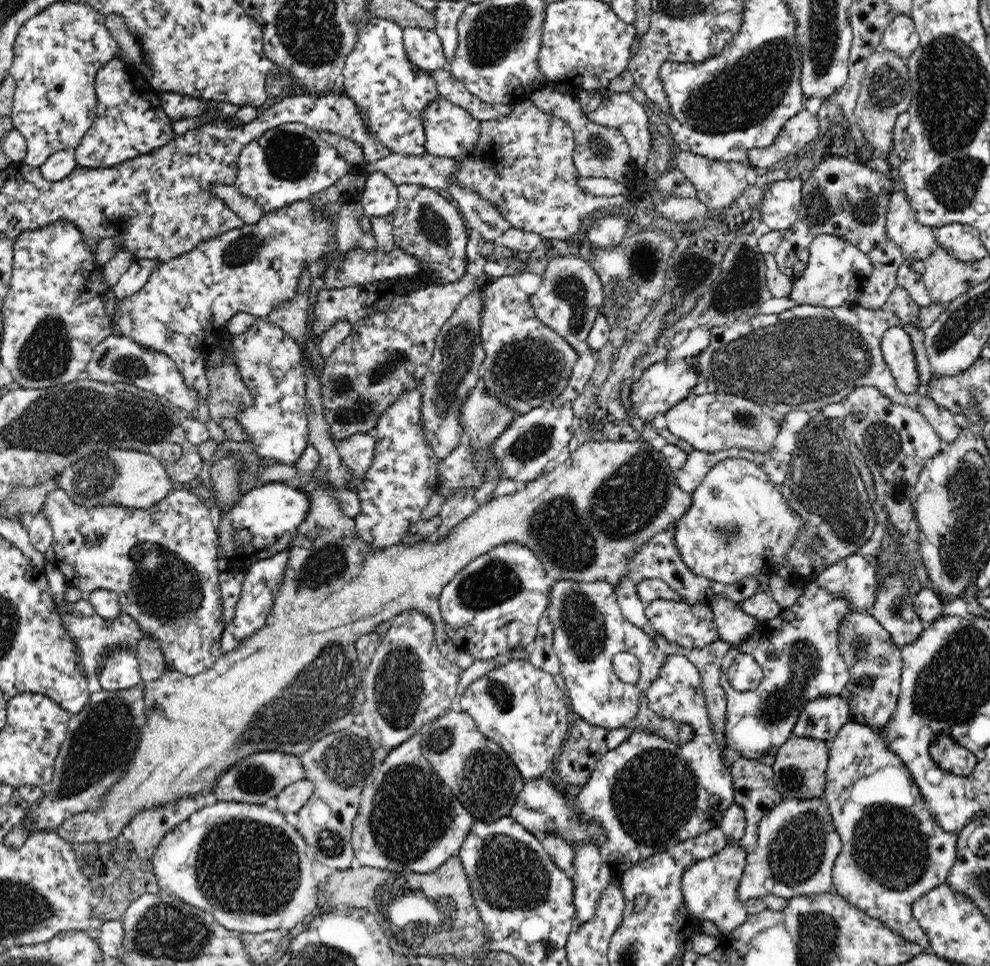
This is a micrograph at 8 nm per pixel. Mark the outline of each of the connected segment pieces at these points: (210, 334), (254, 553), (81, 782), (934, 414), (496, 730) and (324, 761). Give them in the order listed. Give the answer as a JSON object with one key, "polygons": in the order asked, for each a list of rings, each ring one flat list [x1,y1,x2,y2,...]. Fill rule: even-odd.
{"polygons":[[[311,199,298,200,282,206,264,216,254,224,229,230,220,237,201,242,194,250,173,258,170,262,160,263,149,276,148,282,136,293,119,304,119,309,110,297,107,311,113,318,114,333,134,339,134,342,159,350,167,354,180,370,186,385,196,389,200,395,209,395,209,385,204,366,210,354,216,350,218,341,226,337,226,322,238,314,248,312,258,318,266,318,274,309,286,301,296,298,301,292,301,276,312,264,324,260,326,267,322,275,324,288,343,289,362,283,374,283,387,278,400,276,415,277,425,268,425,262,416,258,401,246,395,246,390,252,379,248,364,250,361,246,352,246,346,252,339,252,337,245,337,225,325,208,315,208]],[[270,481,244,493,237,505,222,516,217,527,218,570,244,571,258,560,272,558,278,552,288,550,293,538,298,534,298,527,306,522,310,514,310,503,310,496,294,483],[241,529,247,529,252,537,247,543,237,544,234,535]],[[144,684,126,690,93,692,88,704,69,720,50,785,44,786,43,797,33,810,33,830,56,830,73,814,99,809,109,790,125,777,147,718]],[[802,305,746,320,708,324,706,328,710,330,710,344,704,352,692,356,690,363,699,379,712,380,718,394,727,393,755,401,770,417,797,410,810,412,842,402,856,388,872,386,892,403,922,414,942,441,952,444,962,434,954,416,928,397,932,368,924,344,925,330,903,323,884,307,841,306,827,309],[886,331,901,331,912,342,918,388,911,394,899,390,882,358,881,340]],[[526,659,508,661,479,678,465,690,460,698,462,711,468,713,478,730,491,741,502,747,506,756,514,761,524,782,538,779,555,766,556,756,566,742,570,718,568,718,568,696,556,685,554,676,539,669]],[[352,724,346,730,327,734,314,742,300,757,306,769,306,779,314,783,315,789,308,802,297,812,296,828,305,842,314,848,318,862,334,871,350,869,356,865,351,834,359,811,361,792,370,786,374,778,374,770,378,770,378,766,374,766,374,746,370,745,367,729,364,725]]]}

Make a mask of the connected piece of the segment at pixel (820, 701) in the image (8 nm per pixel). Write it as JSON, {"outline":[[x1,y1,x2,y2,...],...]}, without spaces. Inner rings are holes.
{"outline":[[843,694,812,698,798,712,792,735,829,742,850,720,850,705]]}

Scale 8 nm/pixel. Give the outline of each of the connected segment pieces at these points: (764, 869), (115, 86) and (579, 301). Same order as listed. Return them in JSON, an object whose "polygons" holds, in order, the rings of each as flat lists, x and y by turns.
{"polygons":[[[824,798,782,799,758,824,758,840,754,854,746,858,746,865,738,886,738,897,744,902,752,898,766,898,769,895,780,896,784,900,801,895,833,892,833,870,842,846]],[[118,59,110,60,105,67,102,67,96,73,95,91,97,98,96,118,74,149,78,167,86,169,114,167,120,162,130,160,130,158,162,148,162,146,175,139,176,136,172,131,170,118,161,105,160,93,132,64,124,64]],[[562,252,551,258,543,276,542,285,537,285,531,295,536,316,572,348,577,351,584,349,588,332,602,310,600,279,582,256,564,255]]]}

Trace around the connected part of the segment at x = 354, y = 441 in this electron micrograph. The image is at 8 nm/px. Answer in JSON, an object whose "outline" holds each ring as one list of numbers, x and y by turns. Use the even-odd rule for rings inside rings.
{"outline":[[373,431,353,434,345,440,338,441,337,446,340,457,351,472,354,472,353,476,364,476,376,454,376,436]]}

